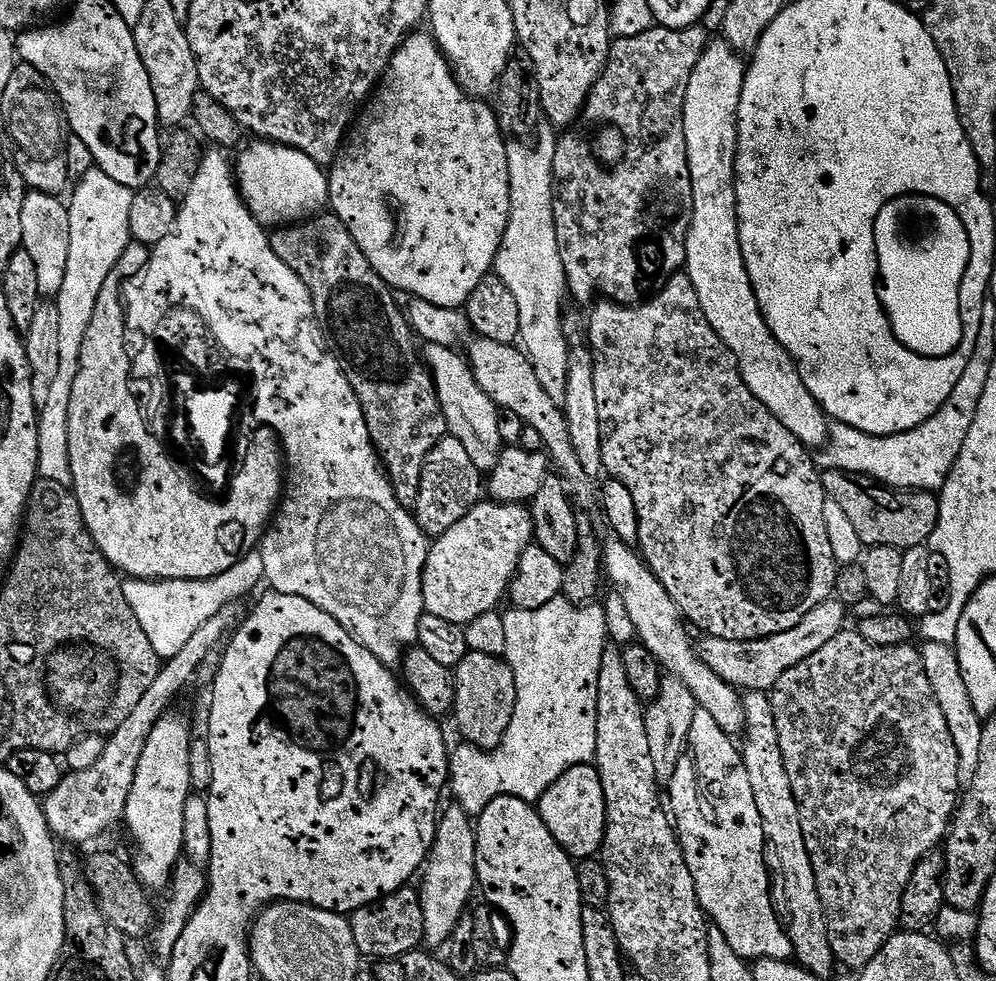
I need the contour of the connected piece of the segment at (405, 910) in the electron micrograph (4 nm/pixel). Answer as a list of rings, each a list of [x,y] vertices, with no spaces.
[[[405,886],[397,892],[383,896],[372,904],[362,906],[351,913],[350,923],[354,942],[361,957],[372,959],[372,962],[398,958],[402,954],[417,951],[424,944],[424,927],[426,914],[422,914],[422,898],[415,887]]]

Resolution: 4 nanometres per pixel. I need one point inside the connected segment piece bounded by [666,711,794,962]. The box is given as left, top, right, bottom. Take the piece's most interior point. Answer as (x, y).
(720, 830)

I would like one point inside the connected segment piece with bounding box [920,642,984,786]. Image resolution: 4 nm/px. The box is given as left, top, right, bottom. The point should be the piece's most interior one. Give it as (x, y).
(946, 679)

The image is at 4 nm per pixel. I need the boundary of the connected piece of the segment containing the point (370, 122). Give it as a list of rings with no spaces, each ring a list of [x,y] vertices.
[[[417,30],[400,45],[392,55],[388,70],[384,73],[374,95],[367,101],[366,107],[355,117],[346,143],[340,149],[340,155],[330,165],[328,172],[328,198],[331,211],[350,230],[354,242],[366,254],[370,266],[387,282],[388,287],[397,293],[405,292],[408,298],[425,299],[438,307],[463,309],[467,305],[470,294],[484,276],[493,271],[496,255],[502,246],[502,238],[506,234],[508,219],[512,213],[510,206],[510,166],[508,165],[508,144],[504,132],[498,126],[498,118],[487,103],[473,98],[460,87],[456,81],[456,73],[444,57],[436,39],[427,31]]]

